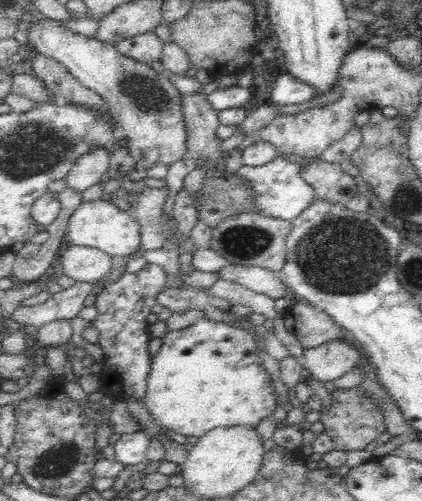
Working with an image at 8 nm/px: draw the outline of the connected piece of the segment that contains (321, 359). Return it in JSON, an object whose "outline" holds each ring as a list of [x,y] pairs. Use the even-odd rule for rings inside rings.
{"outline":[[[332,340],[312,349],[304,349],[298,363],[305,375],[311,375],[326,385],[360,363],[360,350],[346,340]]]}

